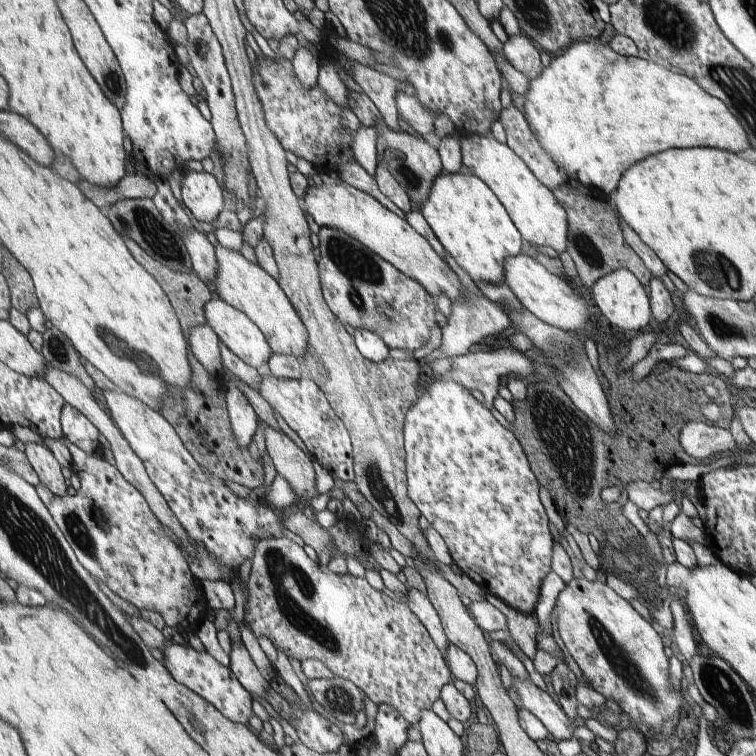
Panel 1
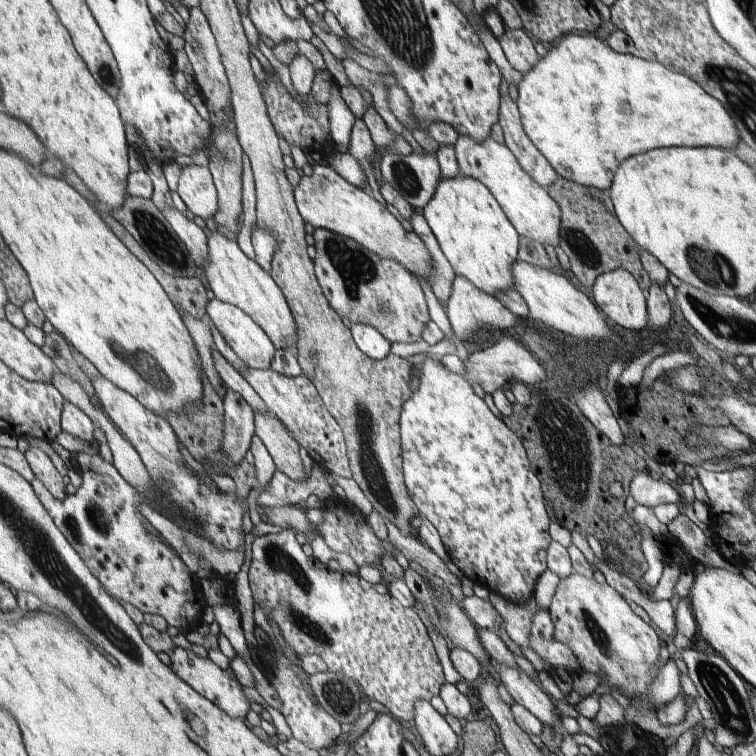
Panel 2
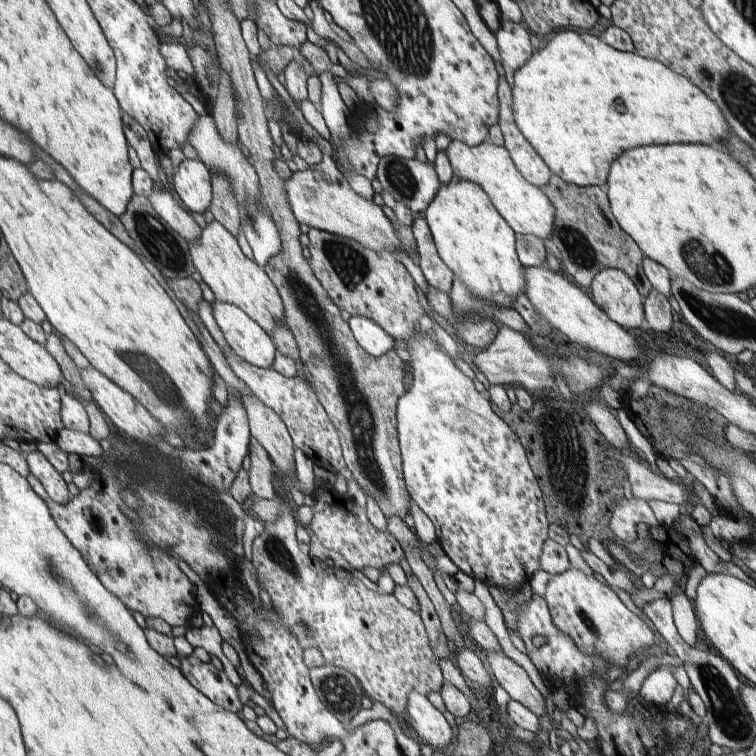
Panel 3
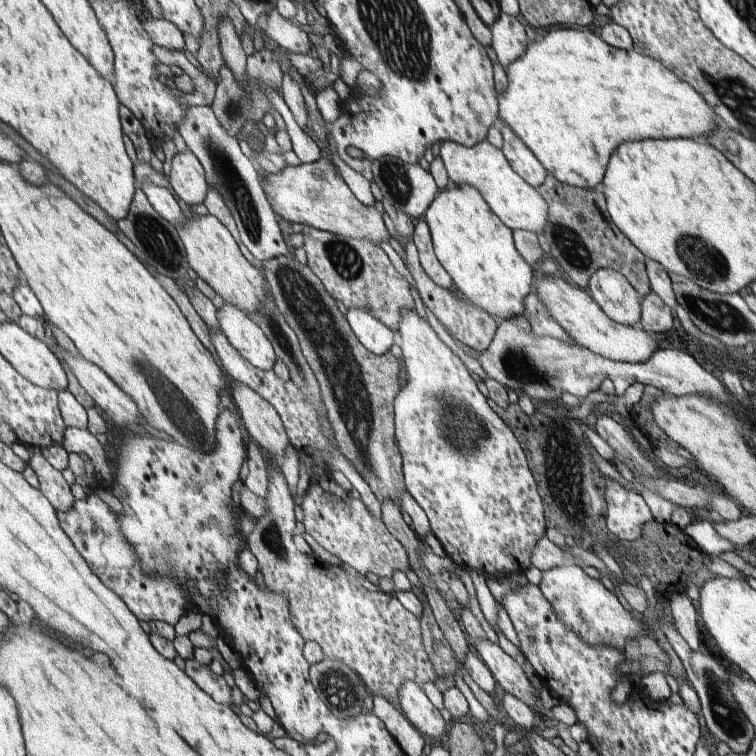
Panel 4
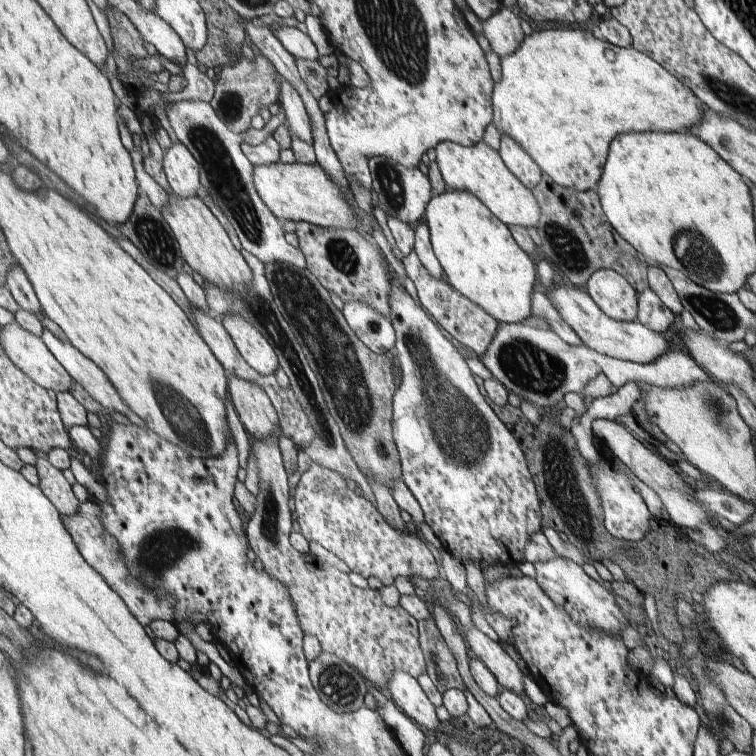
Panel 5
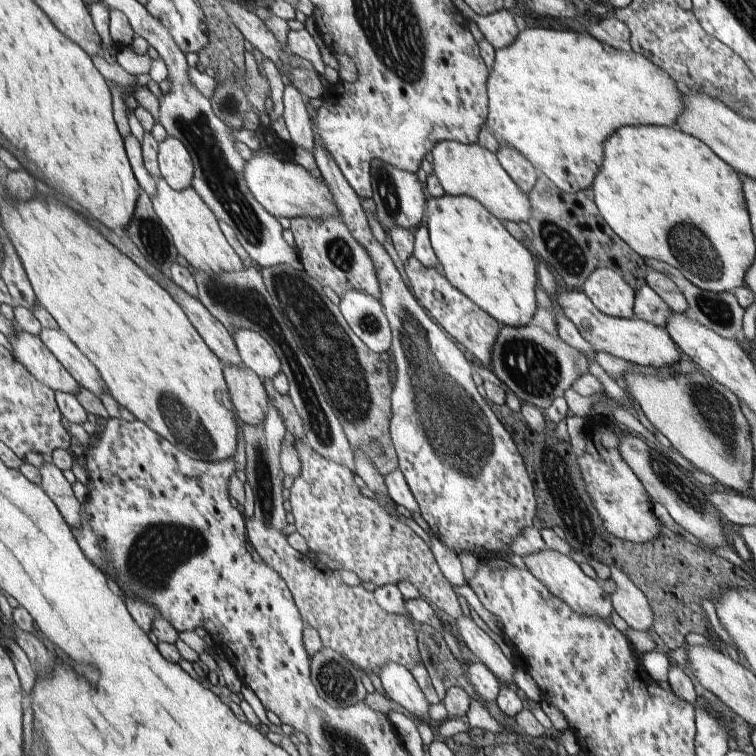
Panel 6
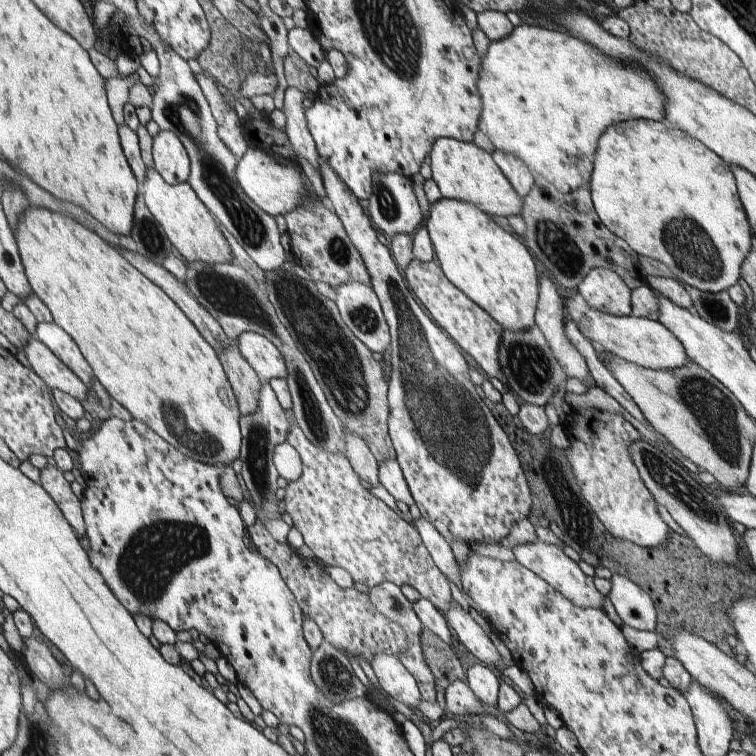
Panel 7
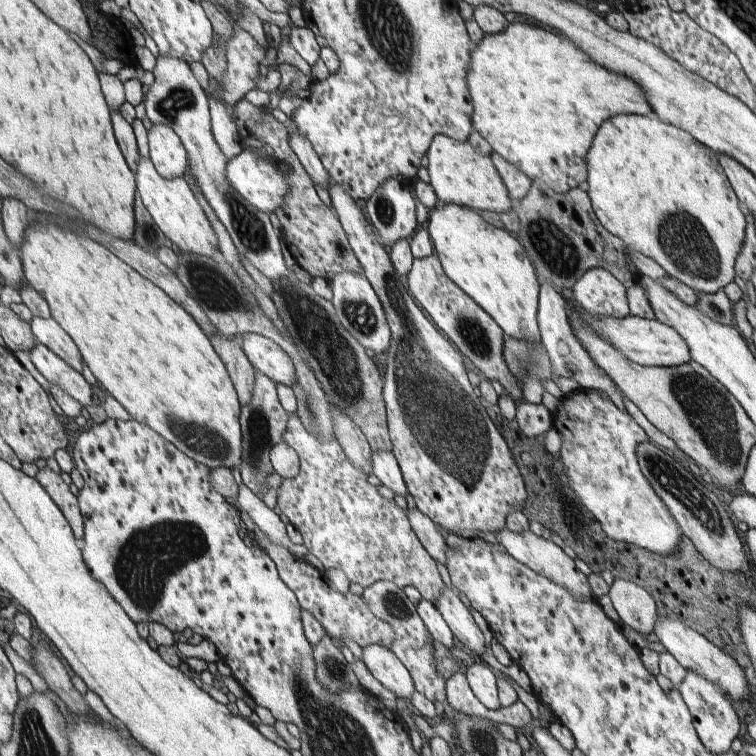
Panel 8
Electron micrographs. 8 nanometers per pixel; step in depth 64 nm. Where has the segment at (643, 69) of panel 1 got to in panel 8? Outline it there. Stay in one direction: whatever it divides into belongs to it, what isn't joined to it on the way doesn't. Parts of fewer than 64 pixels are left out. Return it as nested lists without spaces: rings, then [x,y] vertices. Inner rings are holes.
[[[524,23],[508,24],[506,30],[500,32],[500,34],[485,34],[484,40],[480,44],[477,44],[476,50],[472,52],[472,66],[468,70],[468,90],[472,96],[472,106],[475,107],[475,113],[472,114],[472,128],[476,132],[480,132],[480,136],[492,146],[493,152],[500,154],[506,162],[512,162],[514,166],[519,167],[524,174],[528,174],[528,178],[532,181],[540,178],[552,190],[566,193],[576,187],[581,188],[586,184],[588,176],[588,150],[592,148],[592,141],[595,140],[596,134],[599,133],[600,126],[608,118],[612,118],[616,114],[633,114],[650,117],[654,116],[654,110],[652,110],[652,104],[648,102],[648,98],[644,98],[644,90],[632,78],[626,78],[622,74],[616,74],[612,70],[606,70],[604,66],[596,64],[574,42],[570,42],[566,36],[559,35],[550,32],[550,30],[546,30],[546,28],[539,28],[538,26],[531,26],[530,24]]]

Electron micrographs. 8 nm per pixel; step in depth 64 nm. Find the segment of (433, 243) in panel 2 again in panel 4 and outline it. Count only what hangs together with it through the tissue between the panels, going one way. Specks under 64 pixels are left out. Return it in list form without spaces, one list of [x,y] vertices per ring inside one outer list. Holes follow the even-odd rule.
[[[419,221],[414,226],[413,240],[419,252],[419,261],[422,270],[438,286],[444,287],[446,290],[454,289],[454,282],[450,278],[450,274],[446,272],[446,268],[440,264],[433,248],[431,232],[426,221]]]

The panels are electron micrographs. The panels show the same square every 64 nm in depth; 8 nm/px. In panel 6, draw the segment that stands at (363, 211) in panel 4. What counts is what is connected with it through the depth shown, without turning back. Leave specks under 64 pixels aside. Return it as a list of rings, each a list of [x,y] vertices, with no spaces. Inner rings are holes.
[[[254,151],[254,156],[247,160],[244,166],[244,180],[248,184],[248,190],[252,192],[256,200],[276,218],[339,218],[340,212],[334,204],[332,190],[328,190],[324,178],[312,176],[310,170],[306,170],[299,163],[282,161],[274,155],[266,152]]]

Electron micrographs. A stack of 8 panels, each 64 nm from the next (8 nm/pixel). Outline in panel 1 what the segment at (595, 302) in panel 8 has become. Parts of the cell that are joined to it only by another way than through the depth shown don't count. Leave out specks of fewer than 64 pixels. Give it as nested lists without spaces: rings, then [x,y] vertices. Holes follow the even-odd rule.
[[[618,269],[600,278],[592,286],[600,312],[614,326],[639,332],[650,322],[648,296],[643,283],[628,269]]]

